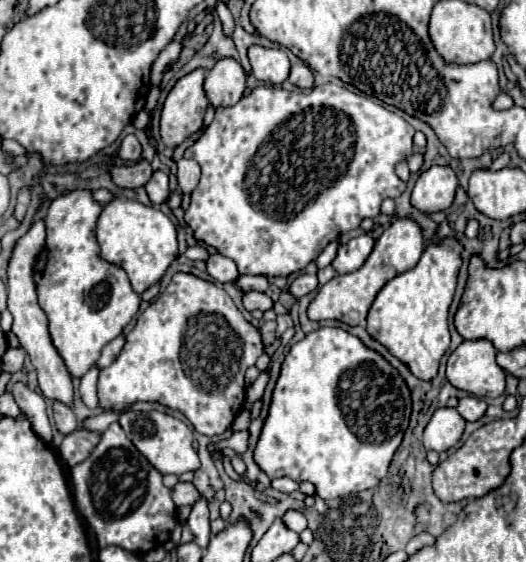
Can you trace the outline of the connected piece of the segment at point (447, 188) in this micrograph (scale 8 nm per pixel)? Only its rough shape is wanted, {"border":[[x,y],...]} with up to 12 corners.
{"border":[[451,167],[419,175],[411,205],[423,213],[445,211],[457,183]]}

